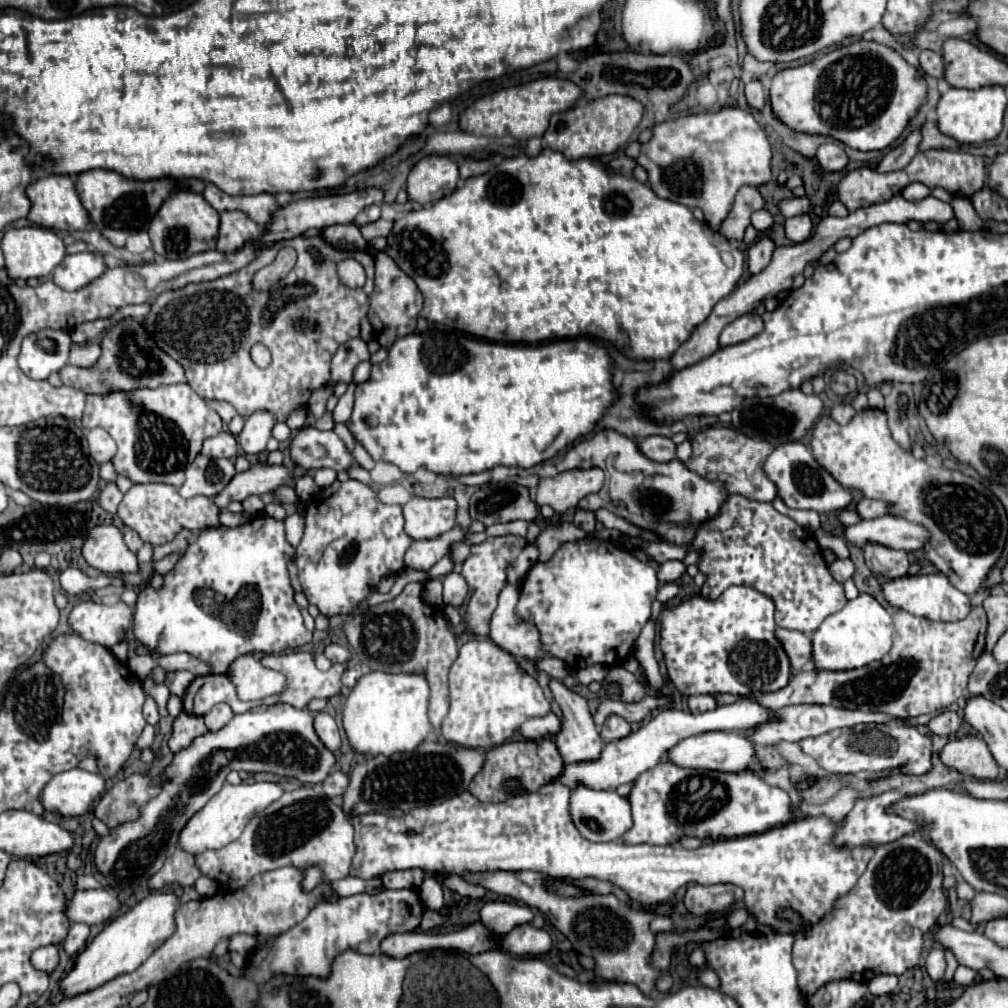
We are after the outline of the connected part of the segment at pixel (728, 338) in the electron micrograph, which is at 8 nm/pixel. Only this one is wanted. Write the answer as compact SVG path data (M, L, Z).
M757 313L743 315L743 317L735 319L733 323L729 323L729 325L721 331L719 343L721 343L721 347L737 345L737 343L743 343L743 341L759 335L761 331L763 331L763 319L761 319Z

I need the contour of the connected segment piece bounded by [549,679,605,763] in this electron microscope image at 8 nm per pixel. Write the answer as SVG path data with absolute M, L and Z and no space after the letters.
M551 679L549 681L549 689L555 697L555 701L559 703L561 711L563 711L563 725L561 725L561 733L557 735L555 743L557 743L557 749L563 757L565 763L585 763L585 761L595 761L599 759L605 743L603 739L599 737L597 733L597 725L593 723L593 717L591 717L591 711L587 707L587 701L577 695L575 691L571 691L565 683L557 681L557 679Z

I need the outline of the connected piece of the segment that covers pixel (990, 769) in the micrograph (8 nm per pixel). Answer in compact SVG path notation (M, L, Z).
M963 737L951 741L941 751L941 761L945 767L959 771L961 775L975 779L997 779L999 767L993 759L987 743L979 737Z

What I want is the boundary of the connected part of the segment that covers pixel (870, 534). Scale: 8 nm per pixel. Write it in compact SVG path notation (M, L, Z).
M885 515L883 519L861 521L845 529L845 539L857 547L863 543L887 543L901 551L921 551L929 543L929 529L925 525L907 521L897 515Z

